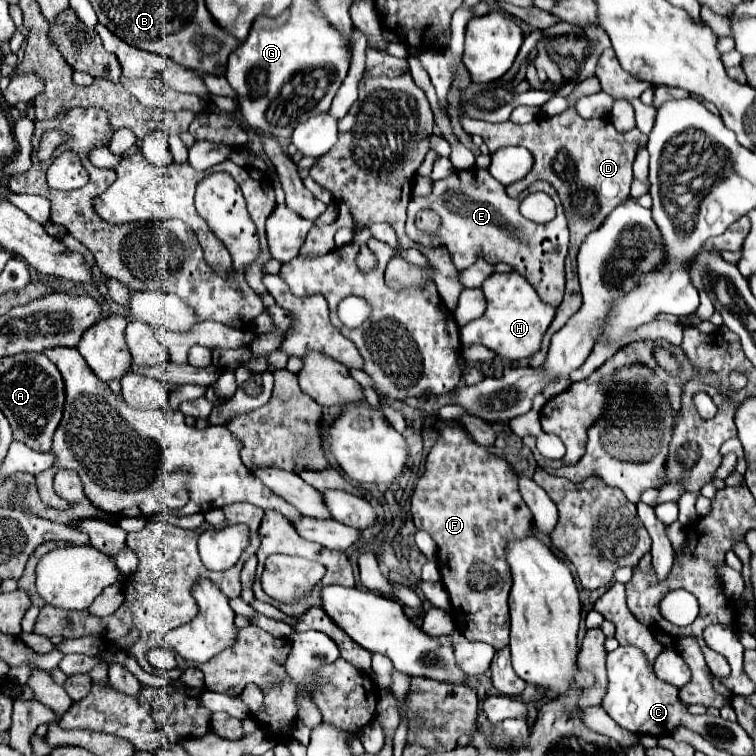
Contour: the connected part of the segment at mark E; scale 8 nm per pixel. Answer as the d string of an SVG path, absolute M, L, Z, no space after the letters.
M457 170L451 172L447 178L433 182L431 194L411 198L407 212L407 232L409 224L415 222L419 210L433 210L441 218L441 226L433 236L433 244L447 246L457 270L469 268L477 260L477 254L483 254L489 264L509 264L525 280L529 280L543 302L547 302L549 306L559 306L565 288L563 262L569 248L569 230L555 188L543 180L541 190L547 192L557 204L557 216L547 224L525 220L519 214L521 196L507 196L505 188L487 170Z

